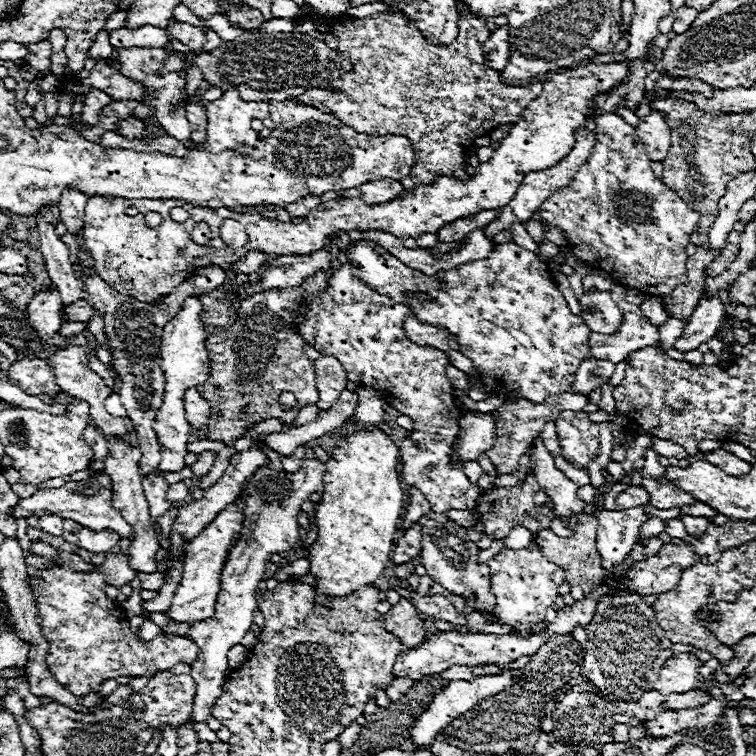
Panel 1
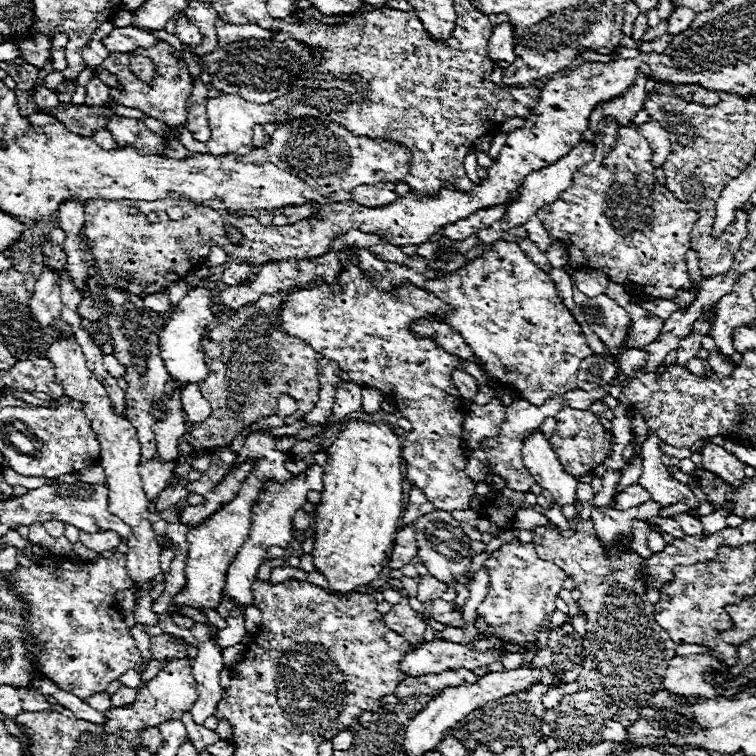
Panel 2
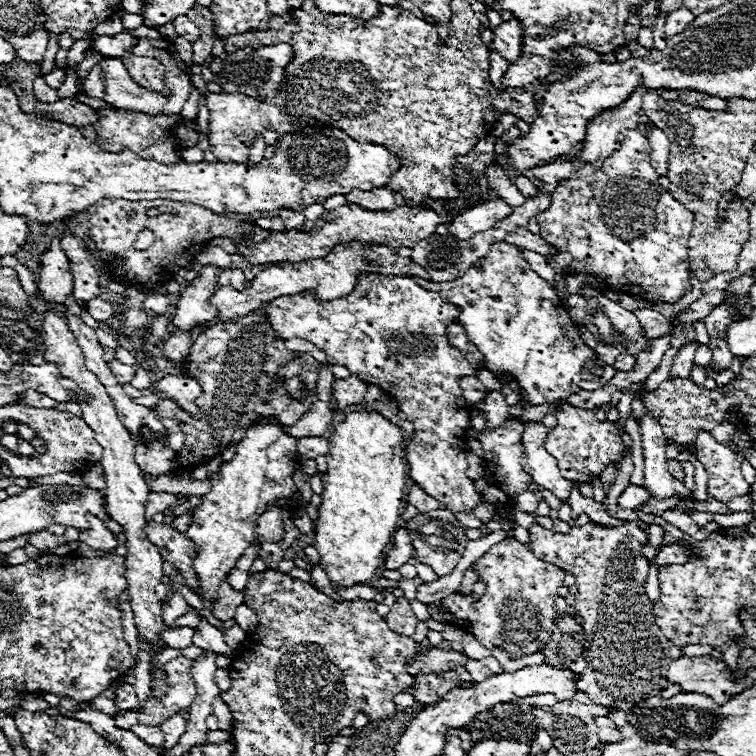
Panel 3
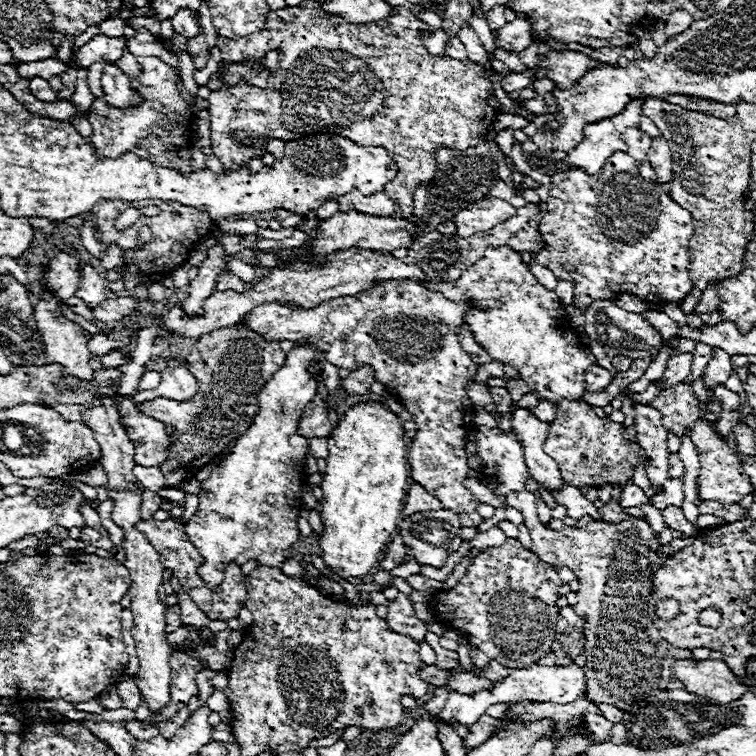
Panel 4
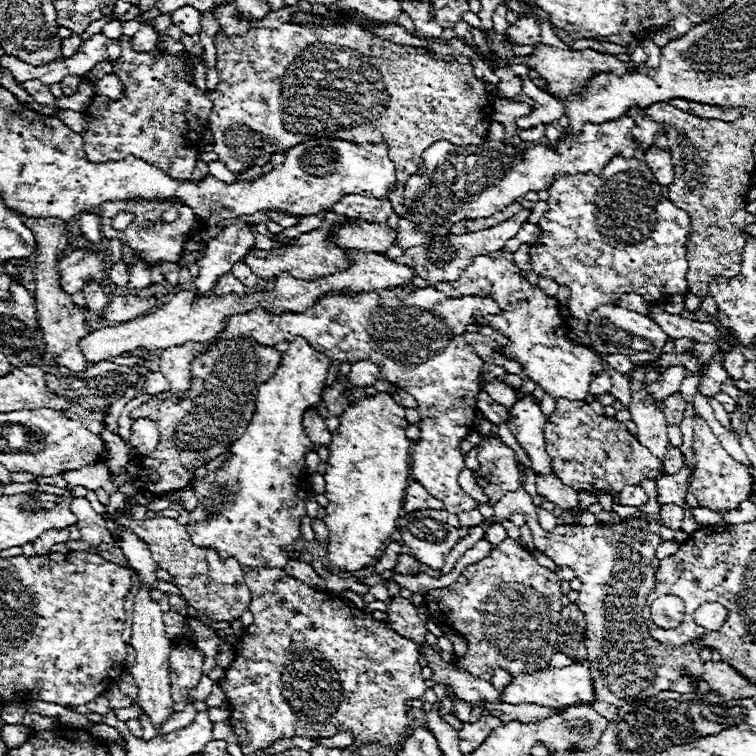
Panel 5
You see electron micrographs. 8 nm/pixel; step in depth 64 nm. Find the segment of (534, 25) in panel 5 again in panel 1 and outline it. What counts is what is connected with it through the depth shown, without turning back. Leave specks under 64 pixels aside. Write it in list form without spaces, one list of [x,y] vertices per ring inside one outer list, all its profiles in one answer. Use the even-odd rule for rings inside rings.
[[[500,26],[496,28],[490,38],[484,44],[484,56],[490,68],[502,72],[504,66],[508,64],[510,58],[510,44],[508,44],[508,26]]]

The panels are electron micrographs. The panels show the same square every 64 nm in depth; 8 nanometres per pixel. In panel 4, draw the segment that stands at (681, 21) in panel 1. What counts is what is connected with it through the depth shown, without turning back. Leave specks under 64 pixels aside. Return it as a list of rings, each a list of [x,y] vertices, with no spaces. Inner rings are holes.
[[[676,10],[676,12],[672,12],[670,18],[668,18],[668,22],[666,22],[666,34],[668,34],[668,38],[684,32],[684,30],[692,24],[692,20],[694,20],[694,18],[692,18],[686,10]]]

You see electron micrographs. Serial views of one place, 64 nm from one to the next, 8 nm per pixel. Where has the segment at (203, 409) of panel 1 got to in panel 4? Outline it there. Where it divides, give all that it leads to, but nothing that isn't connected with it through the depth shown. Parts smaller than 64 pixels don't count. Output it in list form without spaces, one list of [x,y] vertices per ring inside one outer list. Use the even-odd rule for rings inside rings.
[[[170,356],[164,372],[162,372],[162,384],[156,390],[146,390],[137,392],[131,398],[132,402],[140,405],[155,398],[172,398],[178,402],[184,402],[192,398],[198,392],[194,376],[188,372],[186,362],[178,362],[176,356]]]

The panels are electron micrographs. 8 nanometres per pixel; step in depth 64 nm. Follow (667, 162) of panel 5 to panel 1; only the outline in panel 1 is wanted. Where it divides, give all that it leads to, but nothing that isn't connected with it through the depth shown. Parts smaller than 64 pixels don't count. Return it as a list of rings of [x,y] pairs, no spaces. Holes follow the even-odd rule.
[[[654,110],[642,118],[636,126],[636,134],[644,140],[644,144],[648,146],[648,156],[654,162],[662,162],[670,150],[670,130],[666,120],[656,114]]]

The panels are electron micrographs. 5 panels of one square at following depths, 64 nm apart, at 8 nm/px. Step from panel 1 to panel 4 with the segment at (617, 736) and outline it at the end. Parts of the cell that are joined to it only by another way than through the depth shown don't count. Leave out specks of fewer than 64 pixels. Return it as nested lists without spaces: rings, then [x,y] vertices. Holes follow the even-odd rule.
[[[584,712],[584,714],[582,714],[582,720],[584,720],[584,724],[586,724],[584,734],[592,736],[592,742],[594,742],[594,744],[606,740],[608,730],[612,728],[612,722],[608,722],[608,720],[606,720],[604,716],[600,716],[600,714],[590,714],[590,712]]]

